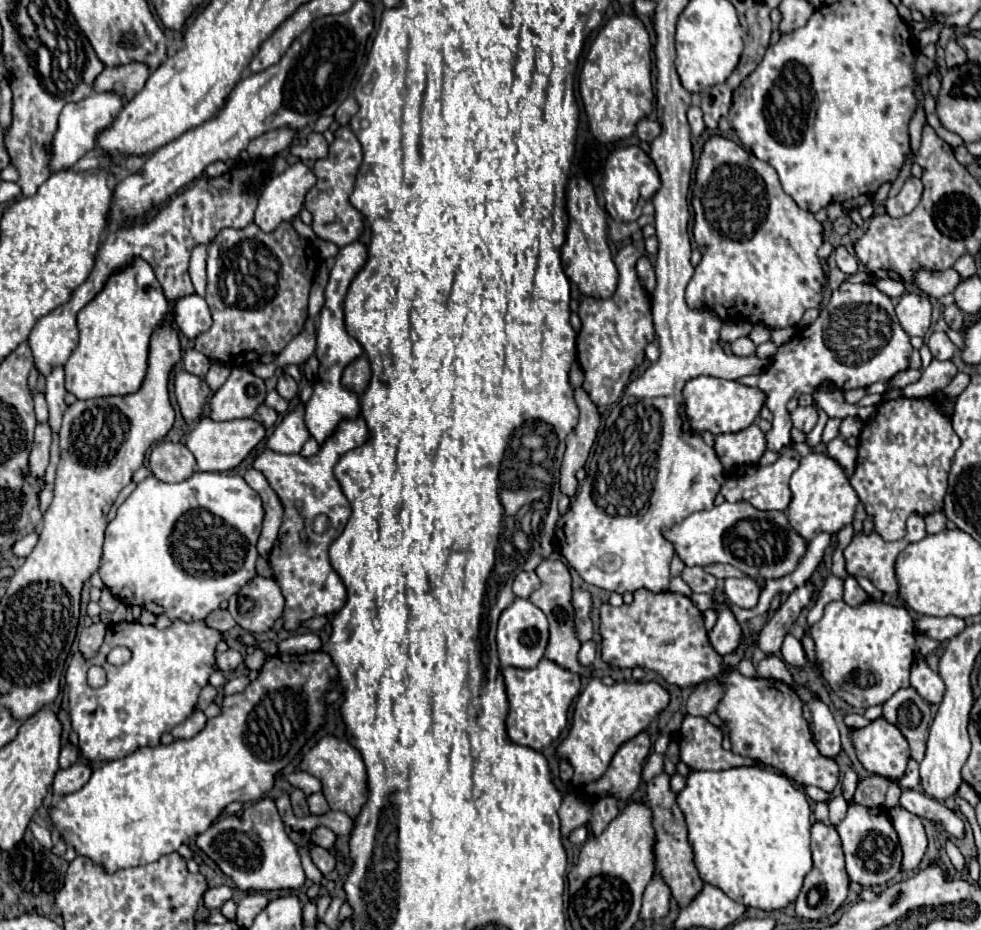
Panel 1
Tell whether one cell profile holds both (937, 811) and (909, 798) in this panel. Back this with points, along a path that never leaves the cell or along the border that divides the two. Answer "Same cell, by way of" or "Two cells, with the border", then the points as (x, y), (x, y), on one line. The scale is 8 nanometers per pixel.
Same cell, by way of (917, 799)

